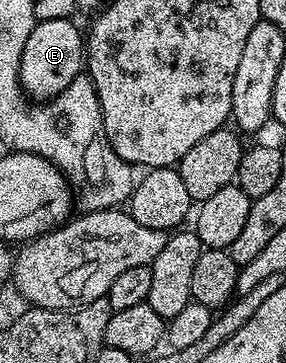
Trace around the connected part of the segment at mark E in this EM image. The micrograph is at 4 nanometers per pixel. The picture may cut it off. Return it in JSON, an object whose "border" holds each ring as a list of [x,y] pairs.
{"border":[[[57,18],[54,22],[37,22],[32,27],[20,59],[20,86],[25,97],[33,96],[36,102],[53,100],[85,71],[86,36],[76,23],[75,19]]]}

